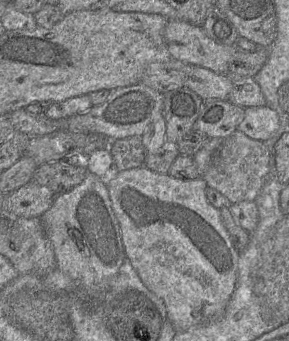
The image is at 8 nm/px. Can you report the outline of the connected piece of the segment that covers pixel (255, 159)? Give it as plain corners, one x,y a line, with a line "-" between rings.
240,131
223,139
211,164
201,176
207,186
225,196
230,204
255,201
272,172
272,152
265,142
253,140

